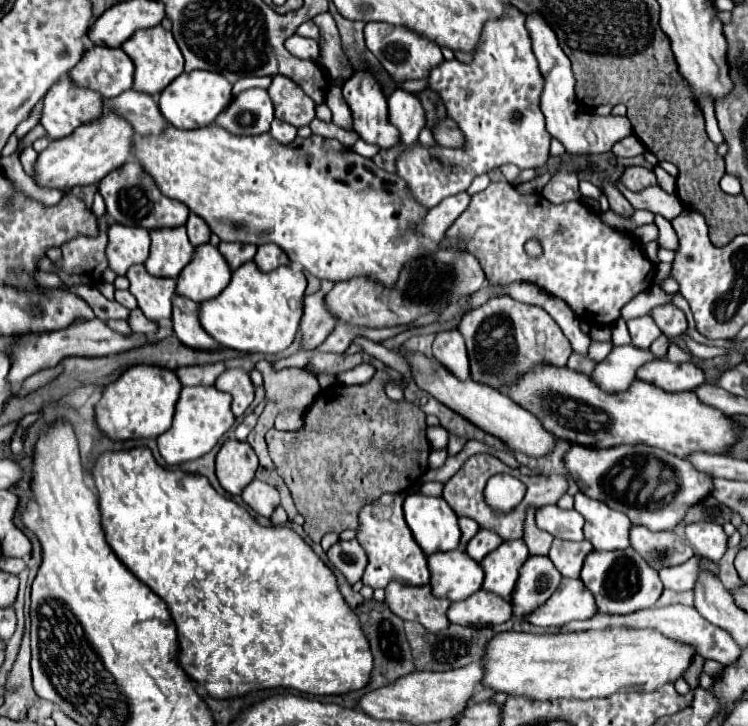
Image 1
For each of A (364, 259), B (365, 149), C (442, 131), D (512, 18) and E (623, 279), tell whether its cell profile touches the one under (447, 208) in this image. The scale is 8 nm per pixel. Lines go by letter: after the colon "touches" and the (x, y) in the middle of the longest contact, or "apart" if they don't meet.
A: touches (425, 233)
B: apart
C: apart
D: touches (445, 197)
E: touches (459, 215)

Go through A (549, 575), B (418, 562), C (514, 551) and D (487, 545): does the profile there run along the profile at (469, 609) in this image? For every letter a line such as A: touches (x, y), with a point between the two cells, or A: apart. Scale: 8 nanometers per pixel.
A: touches (511, 607)
B: apart
C: touches (495, 594)
D: apart

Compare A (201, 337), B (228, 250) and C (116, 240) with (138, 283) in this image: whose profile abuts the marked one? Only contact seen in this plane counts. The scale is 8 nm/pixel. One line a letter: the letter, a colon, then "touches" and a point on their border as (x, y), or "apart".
A: touches (171, 306)
B: apart
C: touches (131, 266)

